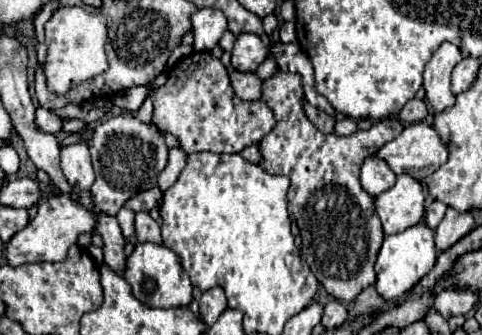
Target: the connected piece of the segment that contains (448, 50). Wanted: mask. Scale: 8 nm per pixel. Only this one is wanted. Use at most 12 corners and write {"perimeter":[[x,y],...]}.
{"perimeter":[[443,43],[425,65],[423,89],[439,113],[455,105],[451,71],[463,59]]}

